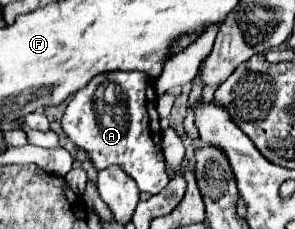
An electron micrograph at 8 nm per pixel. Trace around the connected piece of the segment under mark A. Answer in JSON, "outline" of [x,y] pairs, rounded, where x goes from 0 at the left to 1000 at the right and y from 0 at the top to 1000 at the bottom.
{"outline":[[[478,310],[349,319],[308,345],[308,362],[234,441],[207,555],[254,633],[302,668],[329,747],[369,721],[410,721],[458,782],[471,834],[525,852],[573,790],[553,712],[546,555],[525,441],[525,371],[505,345],[498,415],[498,328]]]}

